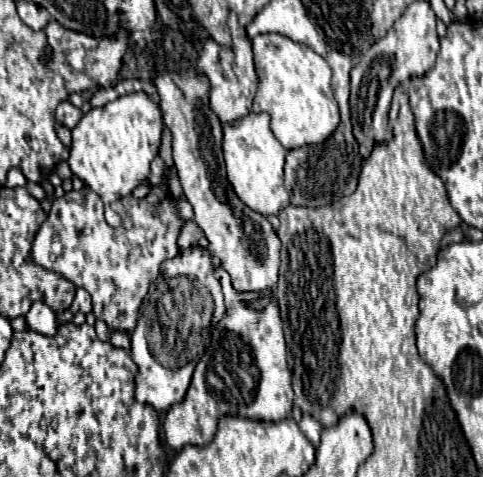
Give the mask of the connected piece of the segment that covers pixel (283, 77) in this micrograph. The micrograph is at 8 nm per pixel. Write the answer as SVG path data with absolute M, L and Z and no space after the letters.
M279 33L257 35L253 39L253 53L255 53L255 69L257 69L259 85L251 111L255 113L265 111L271 115L271 131L279 139L279 143L285 149L295 149L303 145L323 143L325 139L329 139L331 131L335 131L335 127L339 125L339 107L331 91L331 67L327 65L327 61L315 51L311 51L311 47L307 47L305 43L291 41L289 37Z

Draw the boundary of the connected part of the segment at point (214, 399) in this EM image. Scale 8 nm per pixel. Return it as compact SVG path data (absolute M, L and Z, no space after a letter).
M219 263L215 265L215 277L223 285L227 311L217 329L213 329L211 347L197 363L185 399L167 411L163 429L167 445L175 451L181 451L187 443L207 445L223 415L277 423L279 419L287 419L293 409L291 373L287 367L287 347L277 303L271 303L263 311L255 311L245 303L253 303L257 293L237 293L229 273Z

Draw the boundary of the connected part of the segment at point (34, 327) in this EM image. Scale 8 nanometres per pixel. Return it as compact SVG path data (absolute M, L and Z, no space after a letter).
M35 301L29 309L29 313L25 315L27 325L31 327L31 331L39 331L41 335L55 335L57 331L57 319L55 319L55 311L51 311L45 303Z

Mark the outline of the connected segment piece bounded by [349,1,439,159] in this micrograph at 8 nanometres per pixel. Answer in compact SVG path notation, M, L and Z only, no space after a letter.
M415 1L395 21L395 25L387 31L387 35L381 37L377 43L373 43L359 57L357 65L351 69L351 97L349 97L349 105L351 105L353 135L355 135L357 143L359 143L359 153L361 153L363 159L367 159L371 155L373 147L379 141L385 143L391 137L387 115L389 115L389 107L391 107L391 99L393 99L395 87L403 85L411 77L419 77L419 75L425 75L427 71L431 71L431 67L435 65L437 53L439 53L439 39L437 39L437 31L435 31L435 13L433 13L433 9L431 9L431 5L427 1Z

